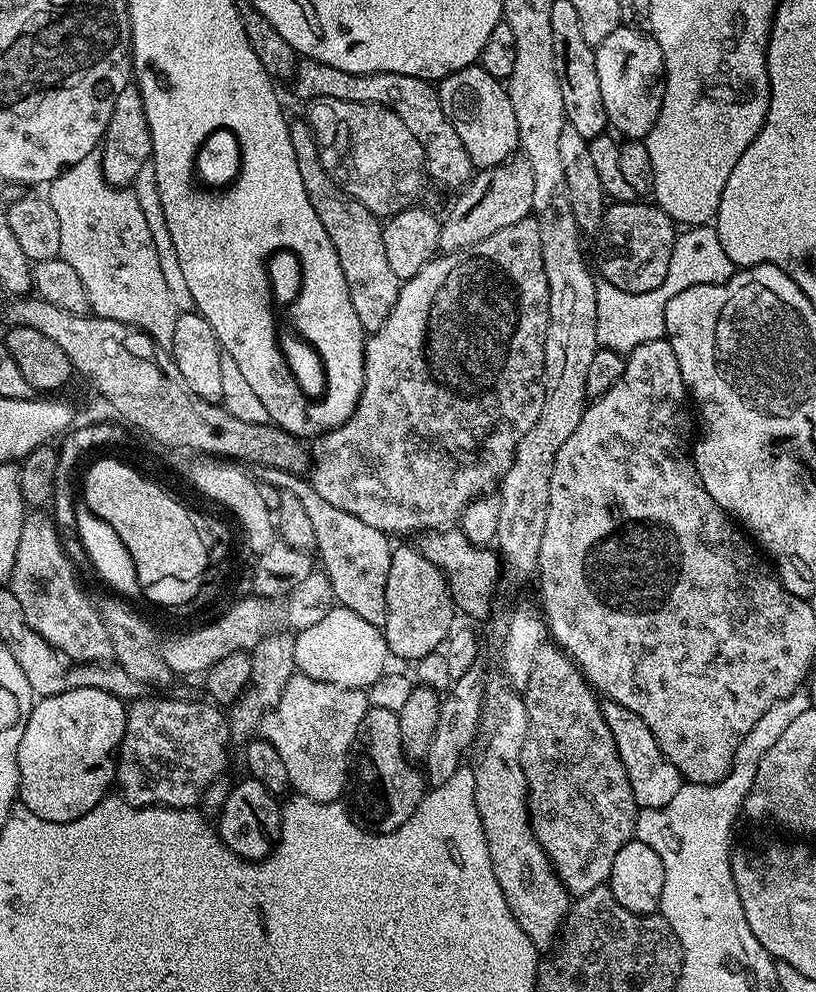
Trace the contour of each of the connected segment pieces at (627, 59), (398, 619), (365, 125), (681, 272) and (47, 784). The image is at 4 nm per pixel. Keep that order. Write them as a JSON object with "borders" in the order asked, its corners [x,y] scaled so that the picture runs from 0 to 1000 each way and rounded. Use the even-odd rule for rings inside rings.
{"borders":[[[[761,26],[743,38],[743,42],[729,45],[733,83],[738,87],[738,103],[743,107],[745,124],[771,141],[789,141],[795,131],[806,123],[814,98],[814,59],[806,42],[793,31],[779,26]]],[[[482,551],[478,563],[478,583],[473,583],[473,631],[471,645],[477,658],[495,665],[515,665],[538,654],[555,636],[554,594],[537,571],[515,557],[513,551]]],[[[414,99],[376,102],[375,120],[382,128],[395,167],[426,197],[463,220],[506,209],[522,182],[520,152],[498,123],[462,105],[424,103]]],[[[848,228],[835,233],[826,244],[821,272],[816,272],[816,280],[811,288],[795,294],[768,294],[757,292],[757,288],[752,288],[743,281],[737,281],[732,285],[732,348],[735,351],[746,351],[768,357],[792,345],[810,342],[814,339],[816,308],[821,300],[826,300],[826,296],[836,296],[836,292],[846,292],[846,288],[857,286],[884,286],[897,279],[898,273],[900,267],[895,264],[890,252],[885,252],[885,244],[880,240],[876,229]]],[[[97,694],[48,703],[40,709],[32,736],[27,736],[27,748],[22,748],[20,757],[25,781],[23,809],[47,821],[47,825],[72,831],[100,825],[100,821],[120,813],[134,801],[132,793],[138,793],[142,784],[142,759],[152,743],[156,723],[153,707],[130,696]]]]}

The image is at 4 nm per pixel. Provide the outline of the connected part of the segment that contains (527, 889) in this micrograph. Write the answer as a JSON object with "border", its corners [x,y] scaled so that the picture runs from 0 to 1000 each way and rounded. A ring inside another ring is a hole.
{"border":[[[599,693],[593,705],[592,725],[603,732],[603,739],[594,744],[581,775],[583,822],[596,841],[605,885],[610,885],[615,901],[620,901],[620,913],[625,913],[635,933],[645,938],[654,954],[659,958],[672,958],[678,955],[691,934],[699,918],[699,900],[686,890],[676,868],[652,839],[652,830],[647,824],[645,780],[640,776],[637,763],[640,748],[645,748],[647,721],[641,701],[636,697],[618,694]]]}

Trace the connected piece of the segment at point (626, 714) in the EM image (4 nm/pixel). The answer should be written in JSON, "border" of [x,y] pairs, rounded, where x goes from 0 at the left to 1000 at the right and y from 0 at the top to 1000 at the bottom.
{"border":[[[741,705],[738,713],[743,732],[748,732],[748,740],[752,740],[752,752],[757,752],[757,764],[762,764],[762,772],[767,772],[767,784],[772,784],[781,816],[816,813],[816,808],[831,800],[836,789],[833,777],[814,763],[801,740],[797,740],[797,732],[792,732],[777,716],[767,716],[767,712],[748,705]]]}

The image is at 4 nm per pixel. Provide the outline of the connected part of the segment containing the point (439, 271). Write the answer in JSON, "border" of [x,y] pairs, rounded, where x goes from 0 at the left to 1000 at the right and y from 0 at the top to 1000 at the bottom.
{"border":[[[656,218],[640,220],[640,224],[630,224],[630,228],[620,228],[620,232],[600,236],[600,240],[591,240],[591,244],[581,248],[531,258],[526,266],[517,268],[517,272],[507,276],[507,280],[491,285],[488,304],[483,304],[478,321],[473,321],[466,332],[450,340],[446,348],[446,388],[441,404],[431,414],[431,420],[423,427],[415,427],[413,431],[406,431],[396,440],[386,441],[381,445],[382,493],[395,502],[400,502],[404,510],[414,510],[424,514],[424,518],[444,522],[444,526],[458,530],[458,534],[468,534],[477,538],[484,536],[513,538],[558,529],[569,519],[569,512],[577,504],[587,504],[594,498],[602,497],[616,484],[620,474],[625,474],[636,448],[645,442],[645,438],[650,438],[654,425],[659,425],[659,417],[664,417],[670,332],[672,281],[664,264],[664,244]]]}

